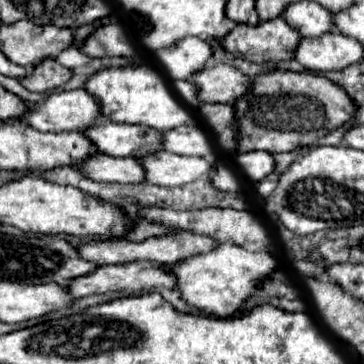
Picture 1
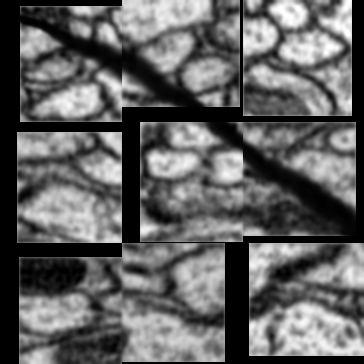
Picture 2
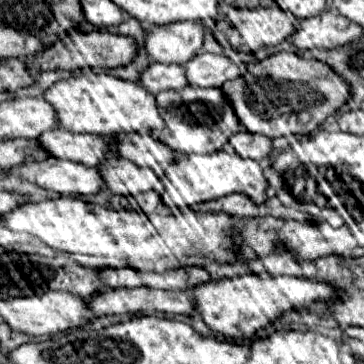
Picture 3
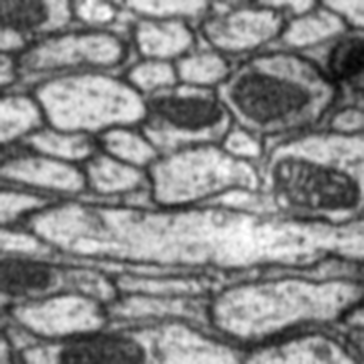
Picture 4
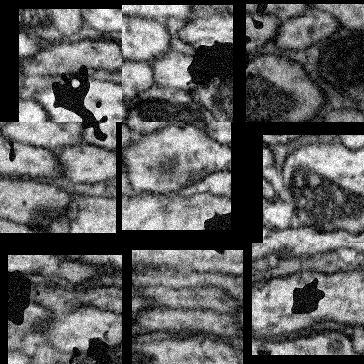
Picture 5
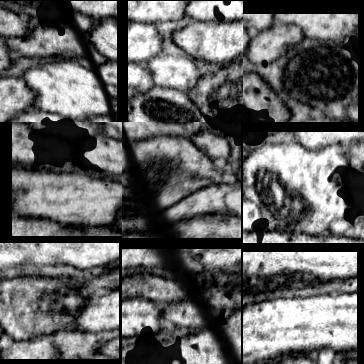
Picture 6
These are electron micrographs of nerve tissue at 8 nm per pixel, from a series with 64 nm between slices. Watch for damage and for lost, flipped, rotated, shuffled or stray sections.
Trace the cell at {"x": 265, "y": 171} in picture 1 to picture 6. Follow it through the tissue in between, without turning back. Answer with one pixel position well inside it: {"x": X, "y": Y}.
{"x": 213, "y": 146}

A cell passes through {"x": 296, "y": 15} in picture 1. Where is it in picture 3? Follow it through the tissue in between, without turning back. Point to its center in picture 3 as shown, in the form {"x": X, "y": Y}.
{"x": 301, "y": 1}

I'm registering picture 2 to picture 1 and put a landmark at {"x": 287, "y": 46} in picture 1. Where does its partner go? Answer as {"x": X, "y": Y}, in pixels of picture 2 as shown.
{"x": 277, "y": 45}

